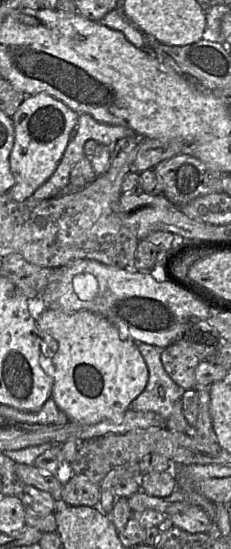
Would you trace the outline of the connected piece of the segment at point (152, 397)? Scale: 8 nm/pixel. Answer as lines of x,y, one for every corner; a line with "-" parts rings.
135,343
148,368
148,382
143,392
135,398
130,409
158,414
166,421
185,390
178,386
166,373
161,362
163,348

